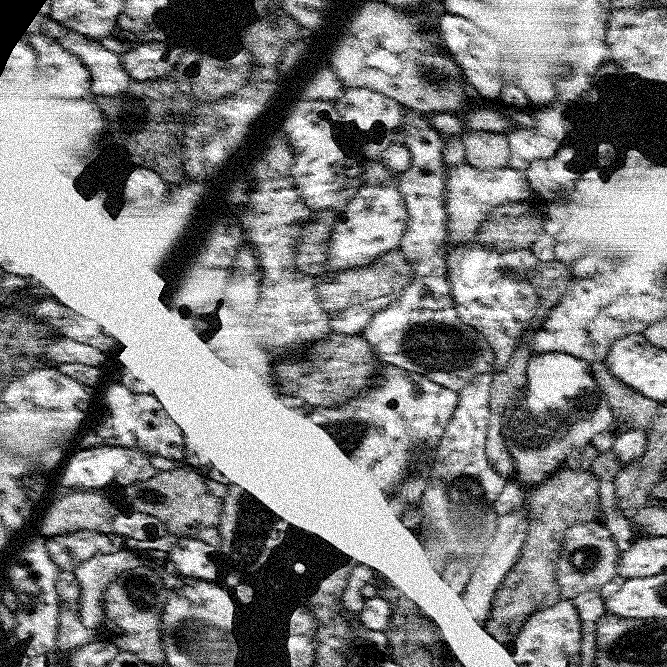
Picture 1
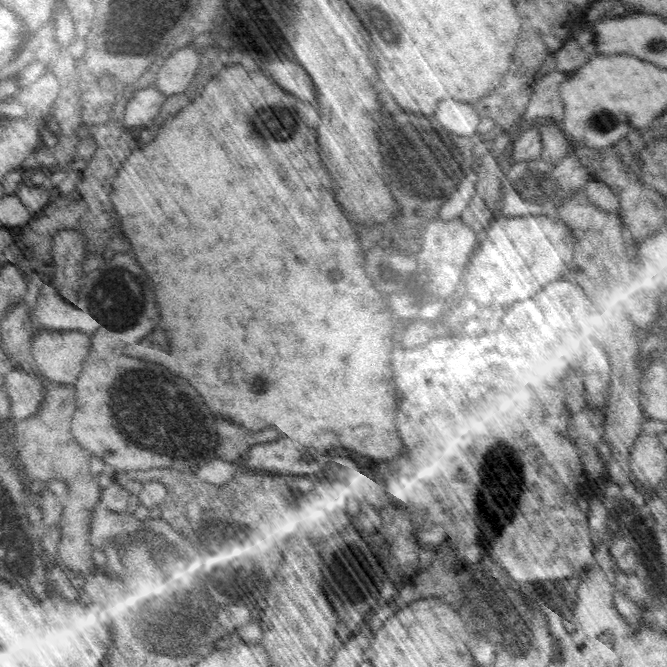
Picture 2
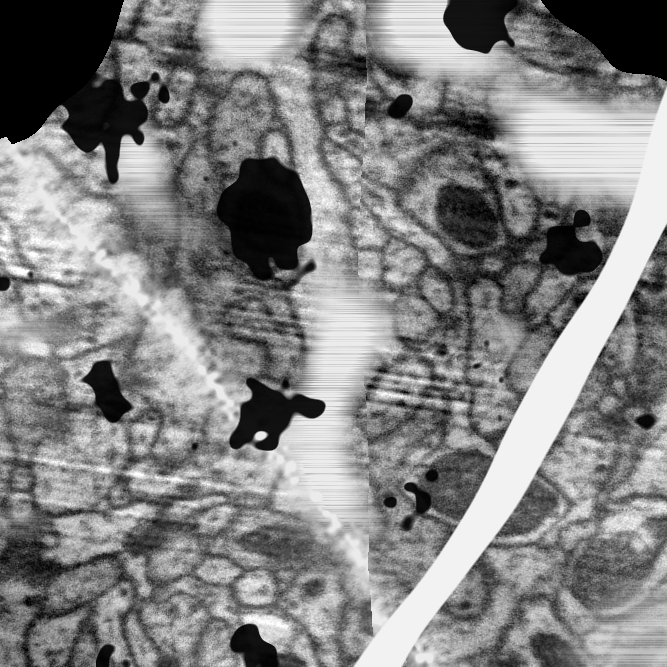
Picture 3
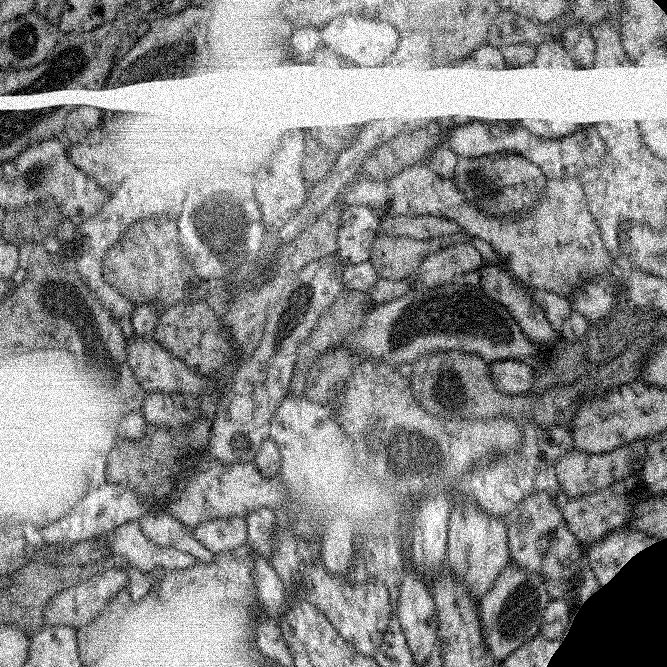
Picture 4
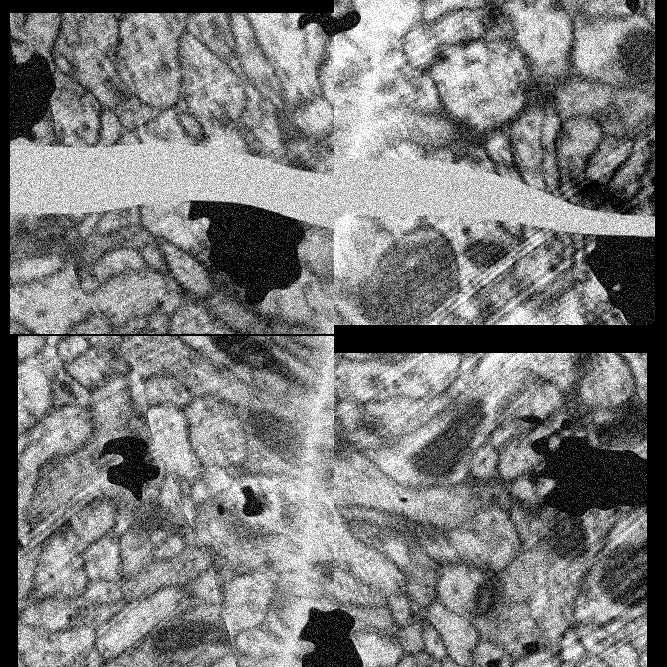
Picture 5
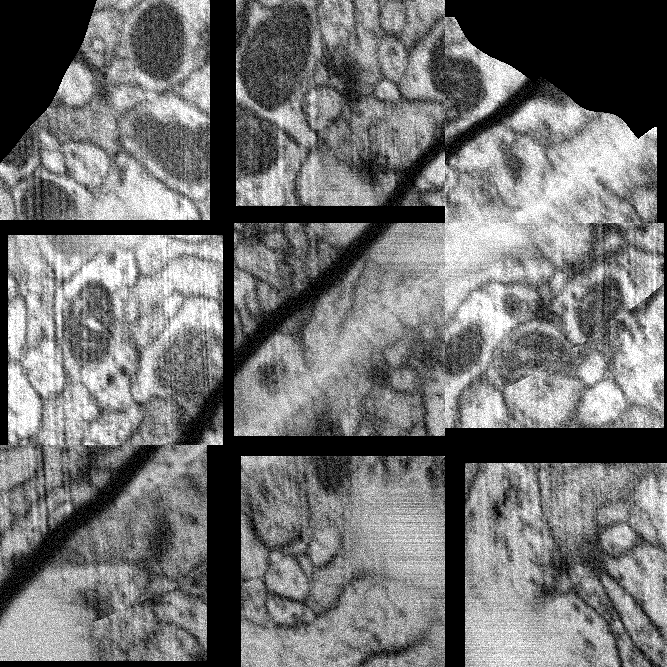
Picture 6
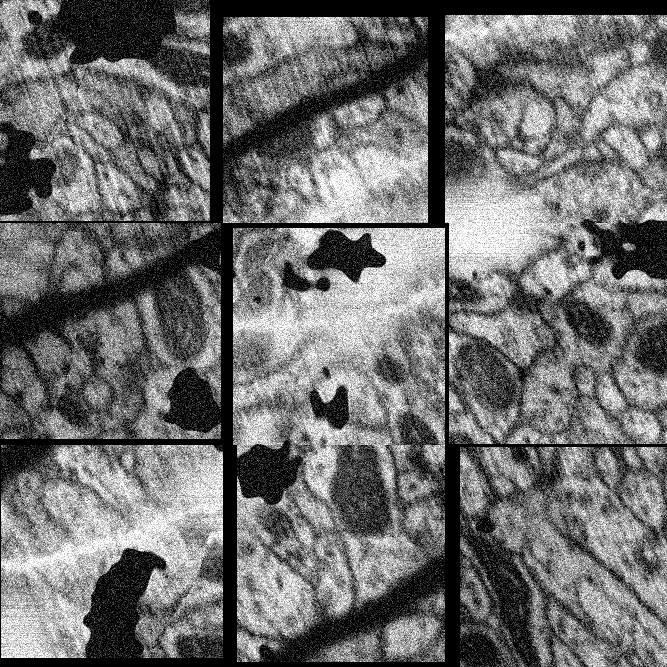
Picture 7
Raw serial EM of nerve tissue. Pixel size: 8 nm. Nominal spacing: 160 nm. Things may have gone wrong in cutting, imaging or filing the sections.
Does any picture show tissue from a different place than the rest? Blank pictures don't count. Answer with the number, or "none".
2

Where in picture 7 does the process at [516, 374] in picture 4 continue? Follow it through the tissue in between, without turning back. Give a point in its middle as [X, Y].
[402, 637]

